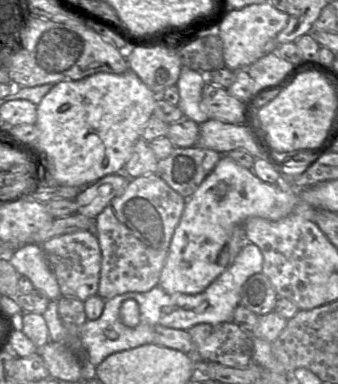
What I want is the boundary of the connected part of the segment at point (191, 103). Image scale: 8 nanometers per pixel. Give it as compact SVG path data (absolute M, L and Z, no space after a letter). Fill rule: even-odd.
M183 66L176 84L179 90L177 107L185 117L197 124L209 120L200 107L202 91L206 83L206 75Z

